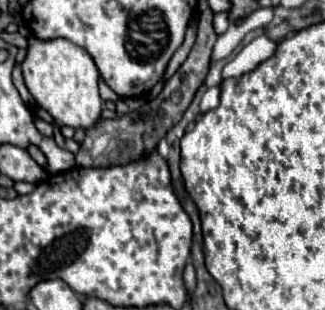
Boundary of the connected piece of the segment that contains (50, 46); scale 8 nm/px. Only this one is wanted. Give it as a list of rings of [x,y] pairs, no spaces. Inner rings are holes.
[[[30,36],[26,58],[22,62],[22,74],[30,94],[60,126],[90,128],[100,120],[102,100],[98,94],[98,68],[84,48],[66,38],[42,40],[38,36]]]

